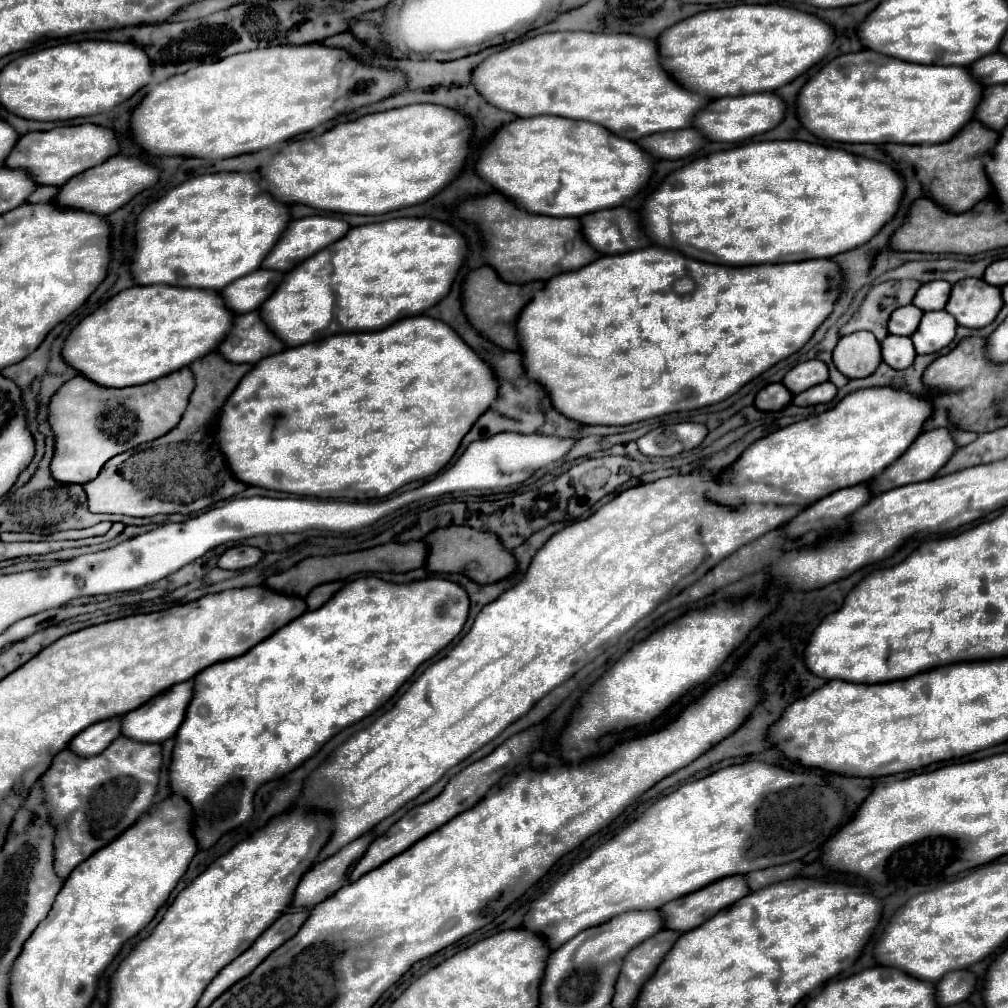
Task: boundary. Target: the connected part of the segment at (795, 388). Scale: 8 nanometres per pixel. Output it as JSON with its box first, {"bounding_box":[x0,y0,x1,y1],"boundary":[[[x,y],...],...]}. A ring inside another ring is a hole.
{"bounding_box":[782,360,828,394],"boundary":[[[806,360],[794,366],[782,380],[782,384],[792,392],[800,394],[804,388],[812,388],[816,384],[822,384],[828,380],[828,368],[820,360]]]}

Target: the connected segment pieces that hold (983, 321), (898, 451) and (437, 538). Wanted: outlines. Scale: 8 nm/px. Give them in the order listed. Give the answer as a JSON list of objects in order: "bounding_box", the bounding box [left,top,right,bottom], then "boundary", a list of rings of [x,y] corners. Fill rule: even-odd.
[{"bounding_box":[946,278,1004,328],"boundary":[[[964,278],[954,284],[946,312],[950,312],[960,326],[984,328],[1004,306],[1000,288],[986,284],[978,278]]]},{"bounding_box":[708,388,934,504],"boundary":[[[860,388],[846,394],[834,408],[780,428],[766,438],[750,444],[748,450],[732,466],[726,468],[722,474],[722,484],[708,496],[720,504],[812,504],[840,488],[856,486],[860,482],[872,480],[872,476],[878,476],[910,448],[932,412],[934,404],[930,400],[910,394],[902,388]]]},{"bounding_box":[426,526,516,584],"boundary":[[[448,526],[434,530],[426,540],[430,544],[430,556],[426,564],[430,572],[464,572],[478,584],[490,584],[510,576],[516,568],[512,550],[506,548],[502,540],[492,532],[480,532],[468,526]]]}]

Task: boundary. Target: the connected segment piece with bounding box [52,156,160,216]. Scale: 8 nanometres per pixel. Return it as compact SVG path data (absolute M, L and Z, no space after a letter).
M112 156L108 158L106 164L98 164L96 168L88 168L80 172L78 176L72 176L64 186L60 186L58 194L54 196L52 202L64 206L64 208L74 208L74 210L86 210L90 214L98 216L108 216L122 208L126 202L132 200L138 192L144 188L150 188L158 182L160 170L150 166L148 162L134 158L134 156Z

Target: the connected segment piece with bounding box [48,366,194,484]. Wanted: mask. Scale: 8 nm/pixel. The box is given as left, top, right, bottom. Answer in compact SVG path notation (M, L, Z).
M188 366L132 388L104 388L84 376L74 376L58 388L48 406L48 422L54 430L50 476L64 484L84 484L94 480L112 456L168 434L180 422L192 390L194 376Z

